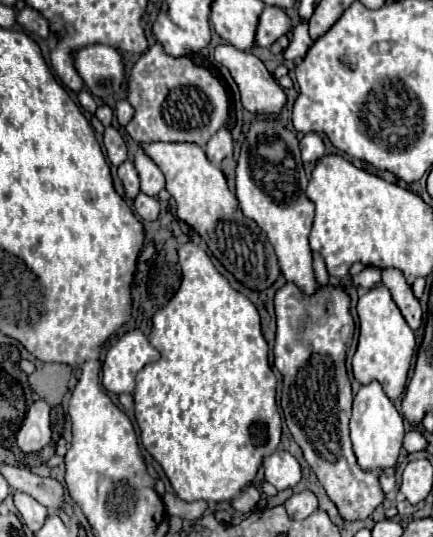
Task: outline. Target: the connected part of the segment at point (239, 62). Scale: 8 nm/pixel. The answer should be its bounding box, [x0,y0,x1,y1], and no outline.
[214,44,286,114]

